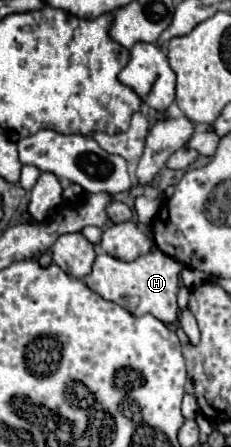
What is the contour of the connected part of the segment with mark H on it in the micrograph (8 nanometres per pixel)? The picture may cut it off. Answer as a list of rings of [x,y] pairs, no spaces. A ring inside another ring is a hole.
[[[160,250],[142,254],[132,262],[126,262],[126,260],[120,260],[120,258],[114,258],[110,254],[102,252],[96,256],[94,268],[84,278],[84,282],[88,284],[90,290],[100,294],[104,300],[110,300],[116,304],[128,304],[130,296],[138,296],[140,302],[134,310],[136,316],[152,314],[158,320],[162,320],[164,324],[174,324],[178,320],[176,296],[178,296],[178,276],[180,276],[182,268],[184,268],[184,264],[180,264],[178,260],[172,260],[170,256],[164,256]]]

